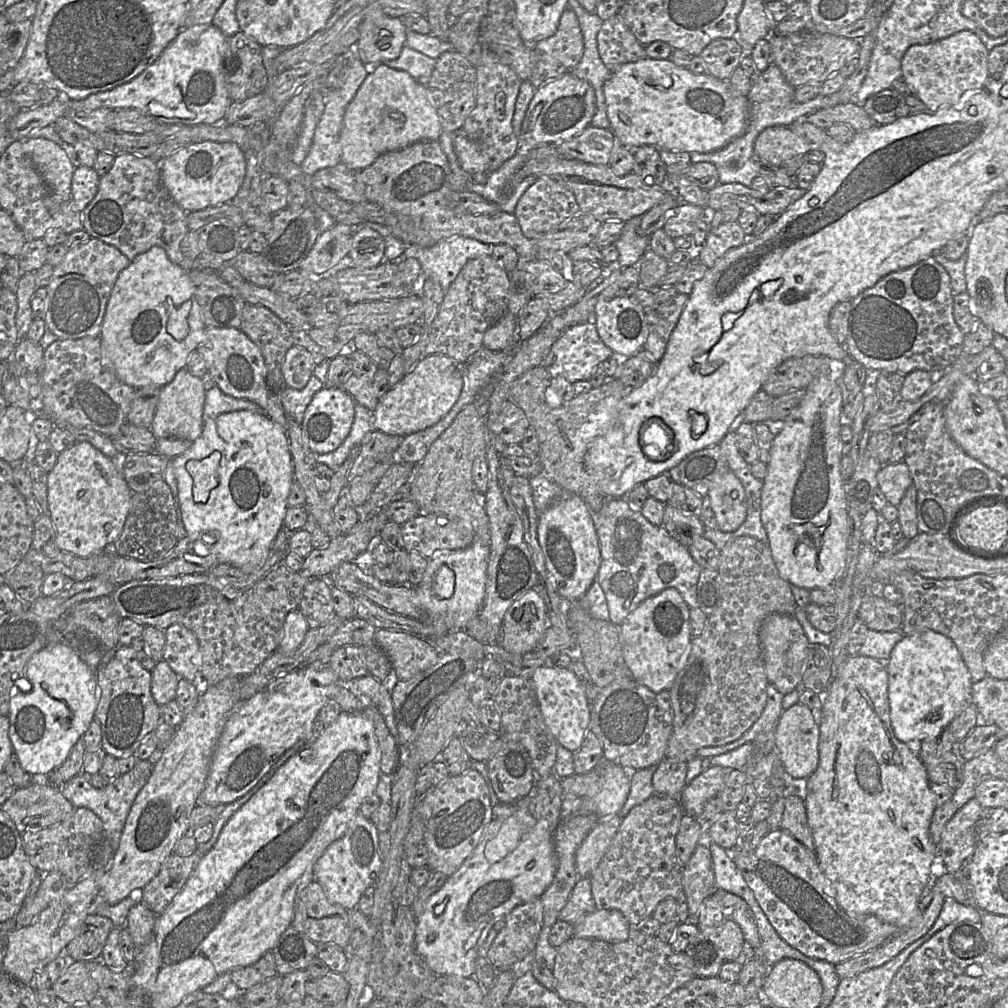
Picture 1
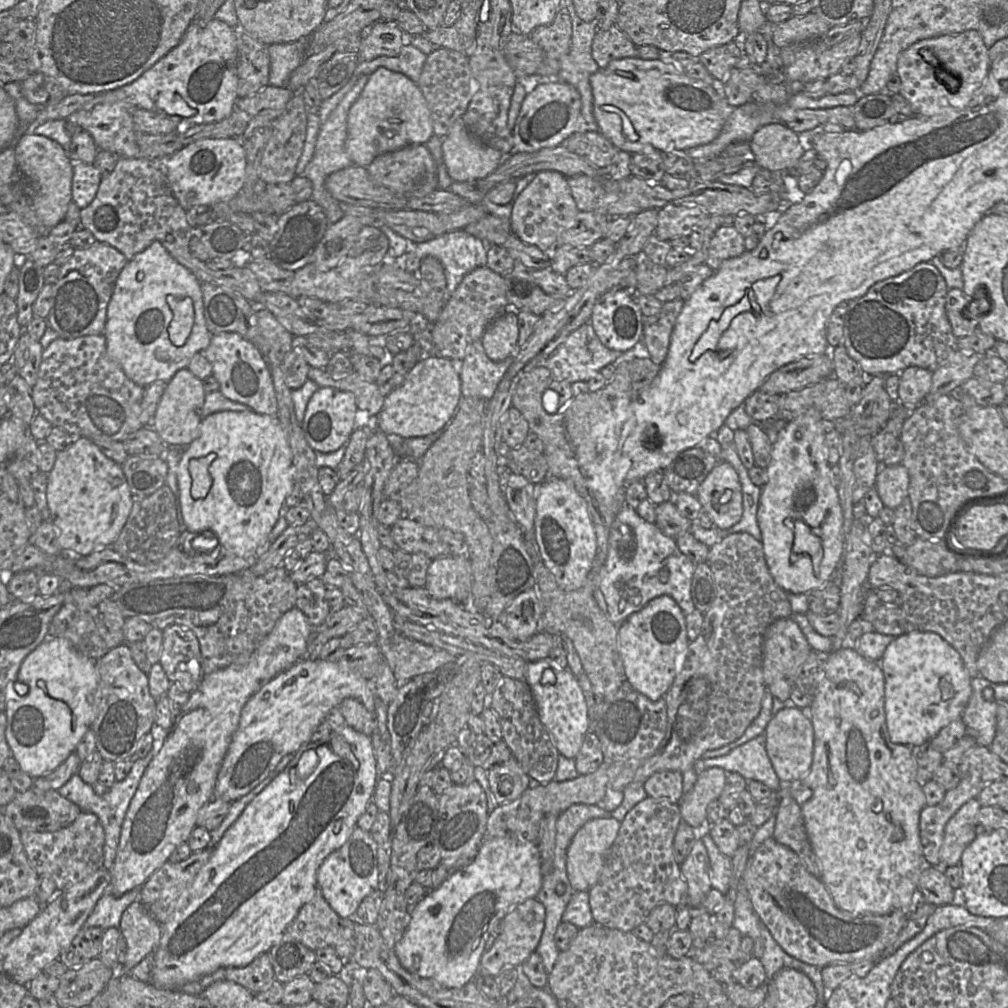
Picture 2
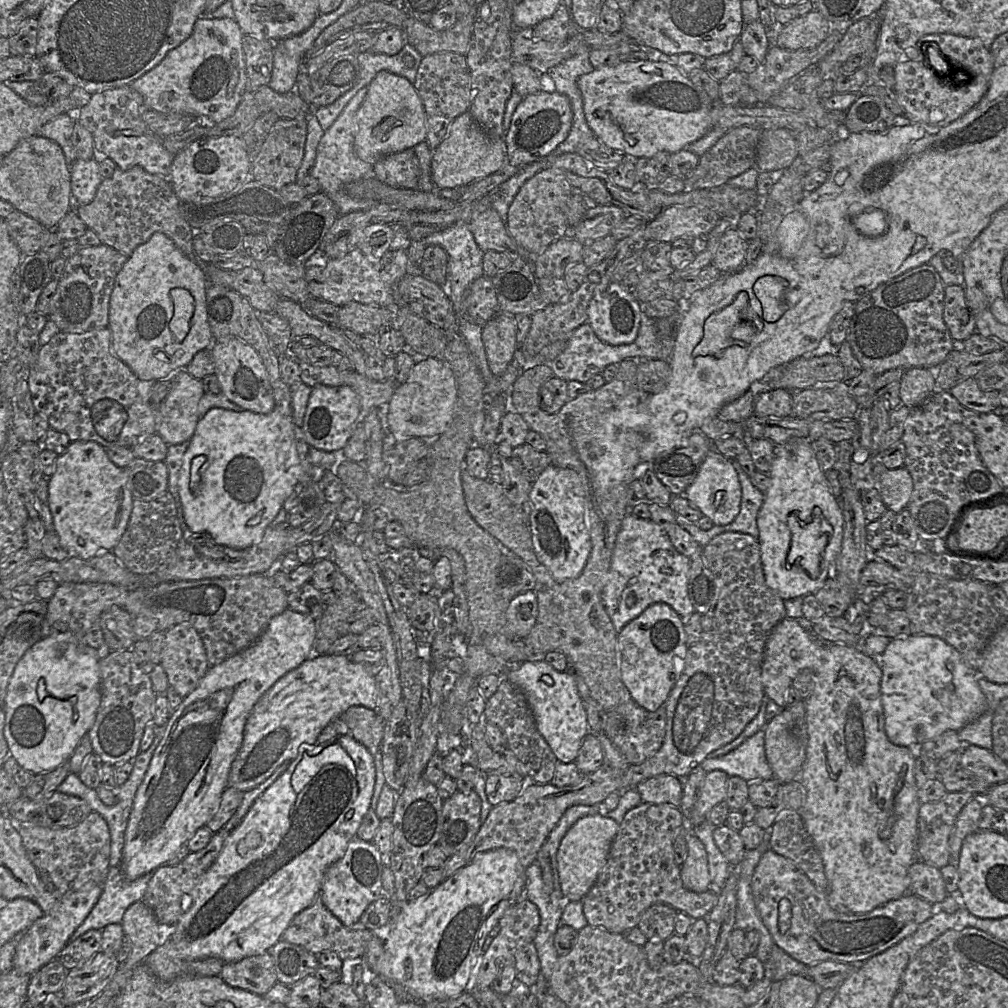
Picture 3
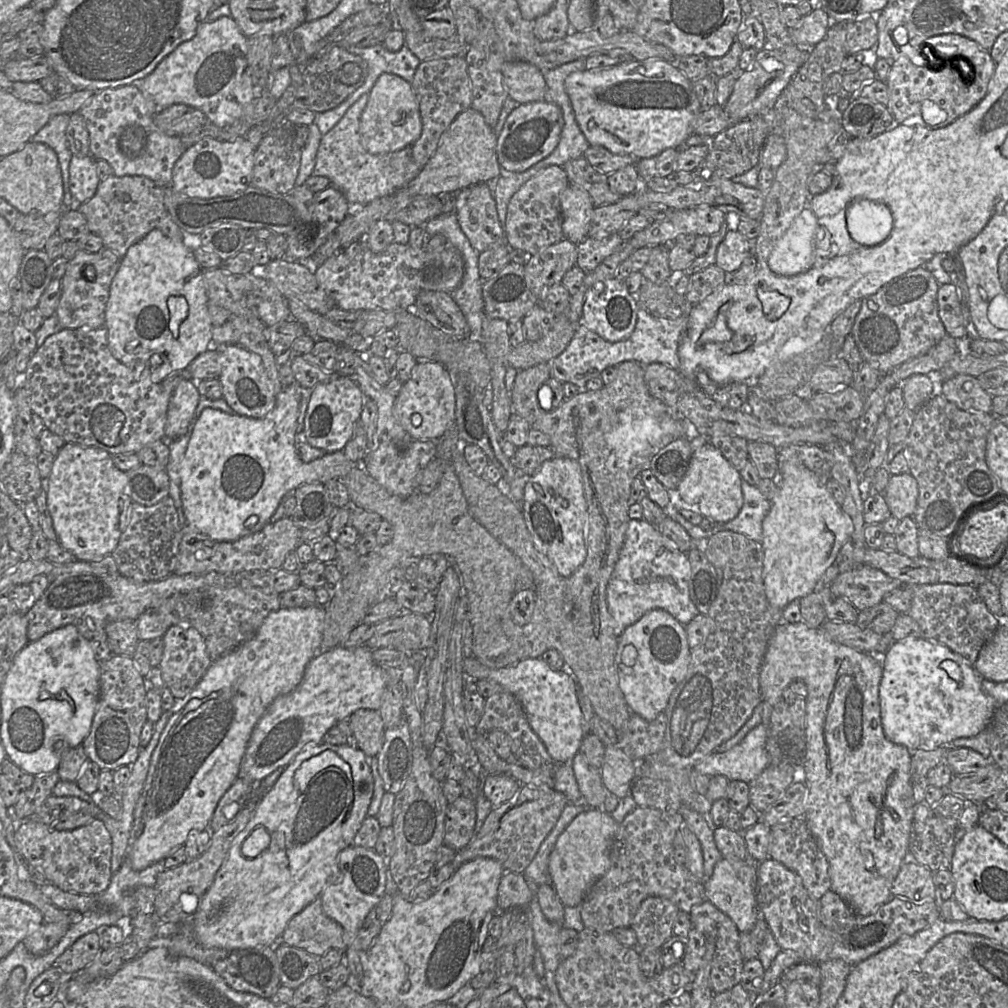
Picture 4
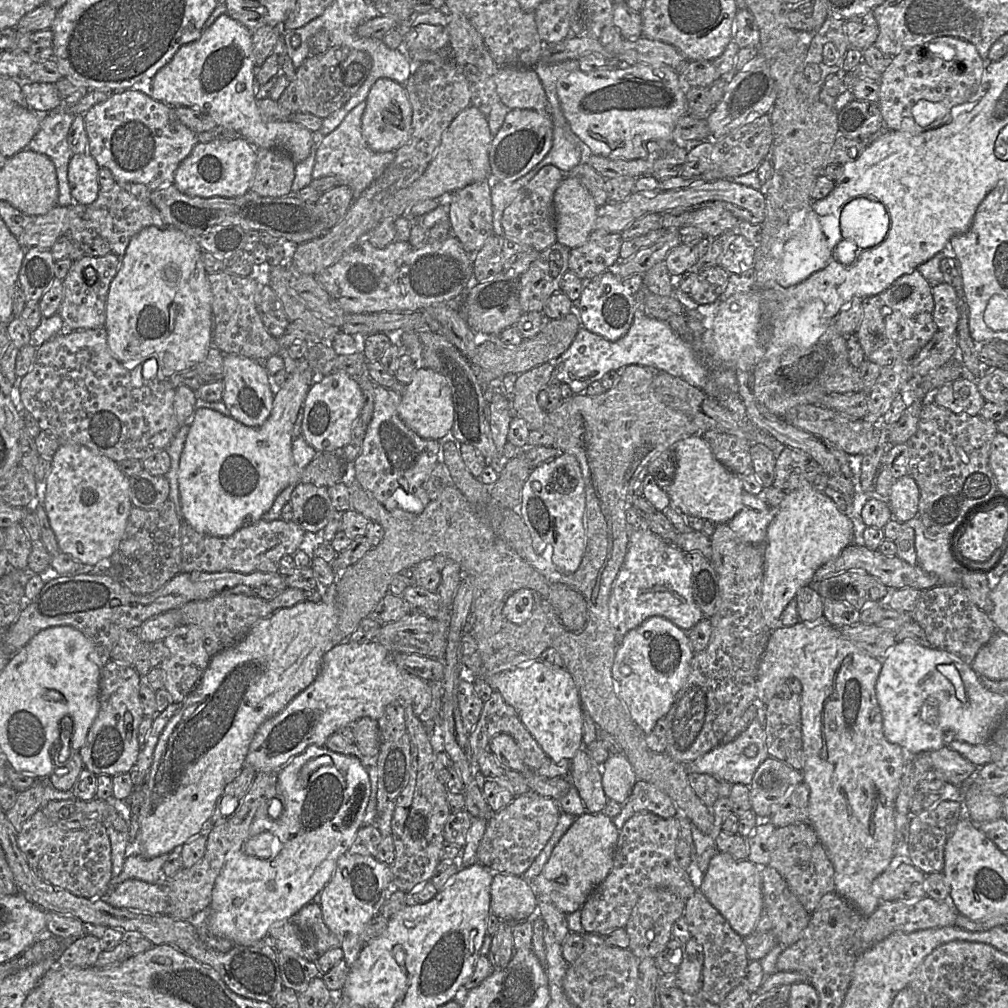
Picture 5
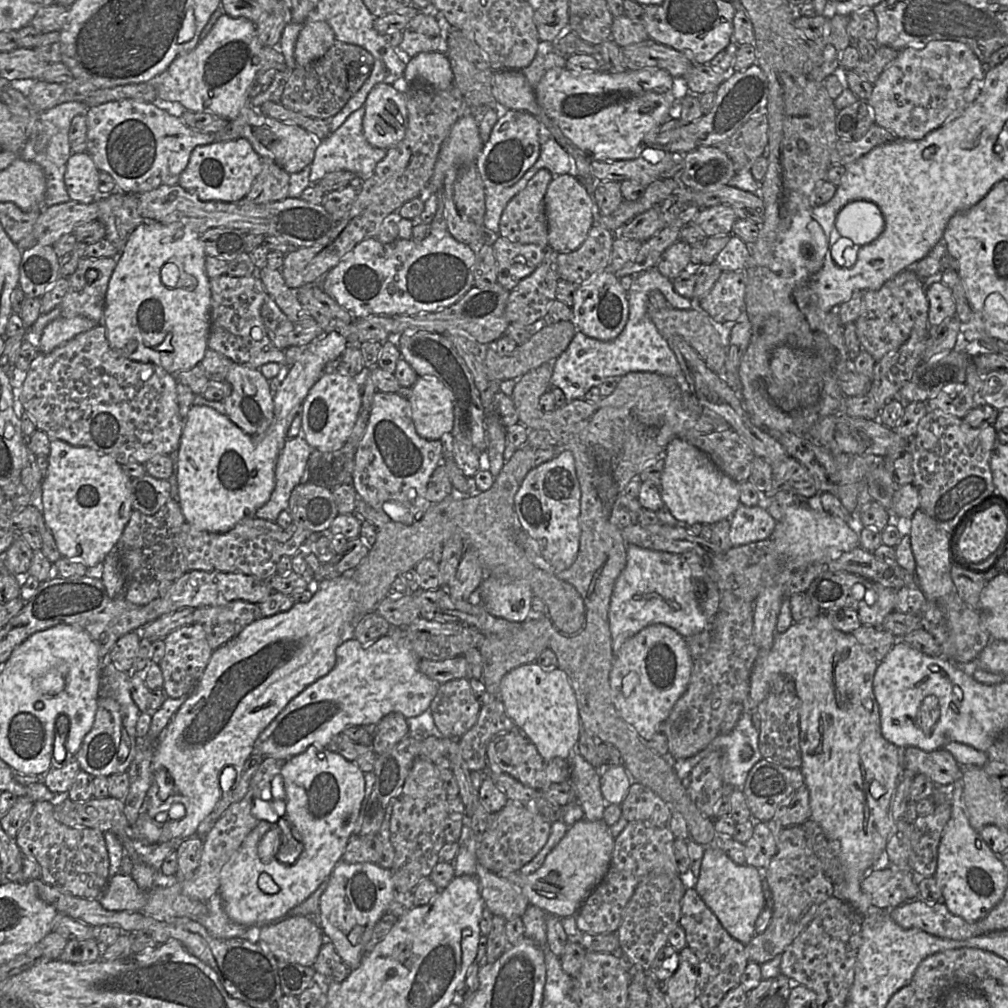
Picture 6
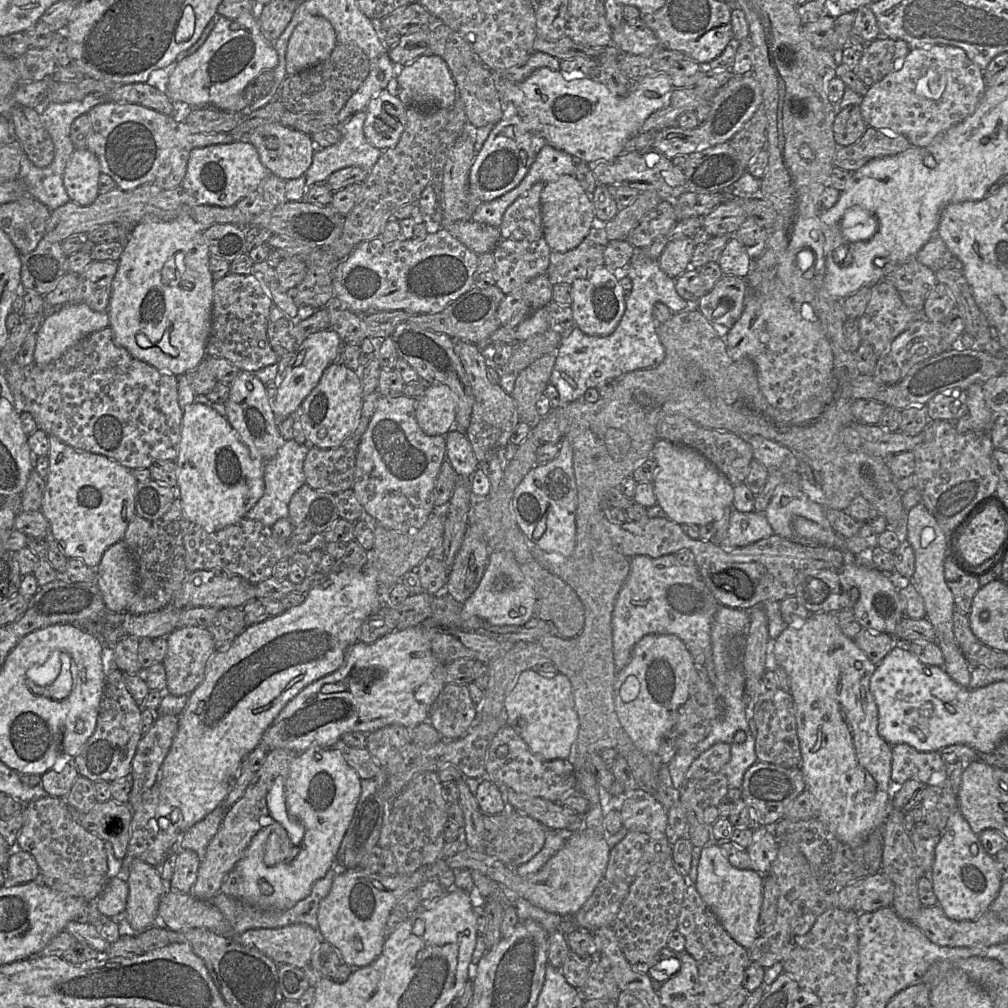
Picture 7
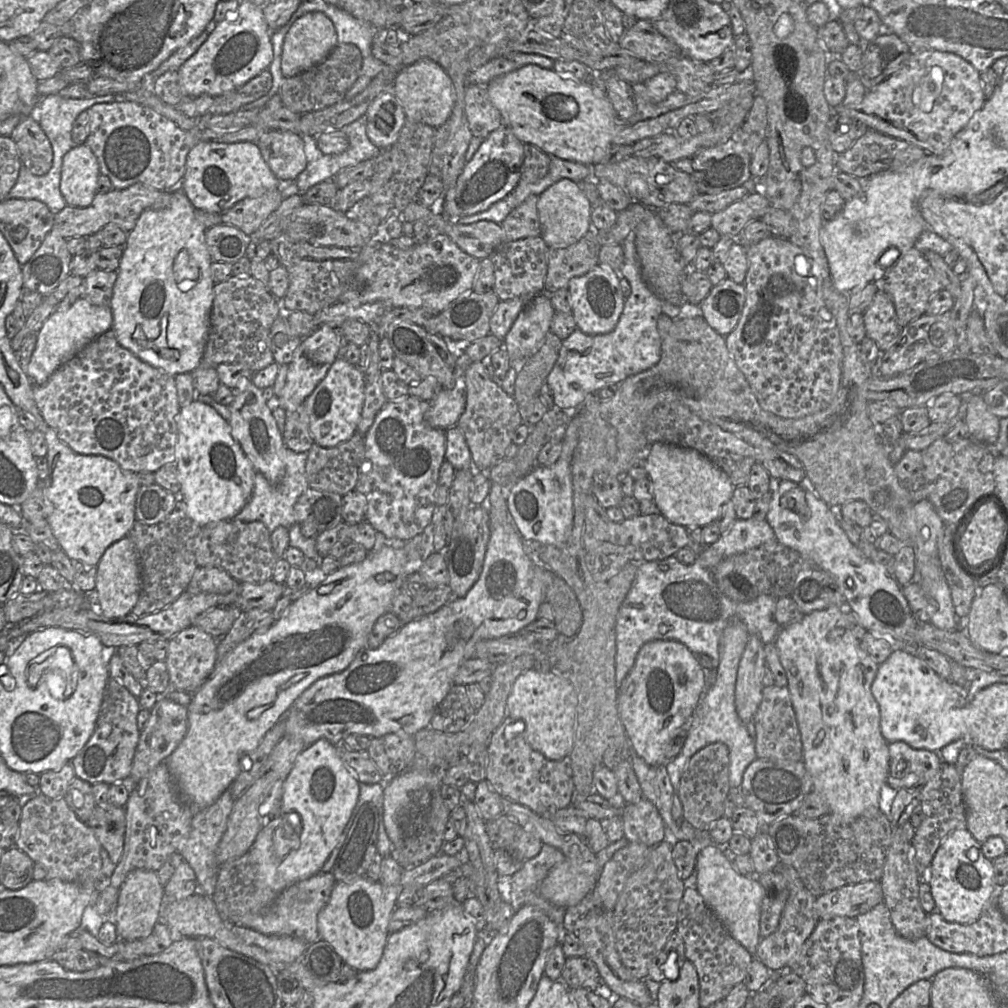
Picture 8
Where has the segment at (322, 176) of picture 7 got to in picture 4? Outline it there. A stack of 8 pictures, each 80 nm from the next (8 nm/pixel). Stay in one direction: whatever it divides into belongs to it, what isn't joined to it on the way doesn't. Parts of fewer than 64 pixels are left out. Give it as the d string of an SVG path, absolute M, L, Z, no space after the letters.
M363 94L340 121L322 136L313 176L324 176L345 196L351 207L364 207L376 199L391 196L417 177L421 169L412 159L411 146L387 154L371 154L362 145L360 117L369 94Z

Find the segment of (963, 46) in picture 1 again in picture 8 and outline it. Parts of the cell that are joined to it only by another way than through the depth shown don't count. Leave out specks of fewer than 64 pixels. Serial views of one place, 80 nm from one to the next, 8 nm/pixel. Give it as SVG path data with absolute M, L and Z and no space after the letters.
M939 50L912 51L901 67L876 87L867 91L860 103L841 107L840 116L850 117L864 128L919 146L927 153L942 155L954 136L984 105L985 95L980 76L981 72L957 54Z

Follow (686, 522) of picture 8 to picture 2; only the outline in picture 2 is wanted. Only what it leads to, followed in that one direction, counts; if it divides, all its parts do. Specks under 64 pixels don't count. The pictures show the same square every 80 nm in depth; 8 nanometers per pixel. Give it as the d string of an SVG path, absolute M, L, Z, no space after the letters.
M720 461L701 483L696 497L706 511L714 526L720 529L728 529L737 524L743 514L742 486L734 468L727 461Z

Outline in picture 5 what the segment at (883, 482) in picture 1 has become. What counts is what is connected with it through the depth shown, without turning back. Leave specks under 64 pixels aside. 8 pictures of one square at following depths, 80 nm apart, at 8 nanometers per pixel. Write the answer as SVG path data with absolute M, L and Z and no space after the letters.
M912 476L894 480L887 498L893 518L905 523L918 516L919 496L919 488Z

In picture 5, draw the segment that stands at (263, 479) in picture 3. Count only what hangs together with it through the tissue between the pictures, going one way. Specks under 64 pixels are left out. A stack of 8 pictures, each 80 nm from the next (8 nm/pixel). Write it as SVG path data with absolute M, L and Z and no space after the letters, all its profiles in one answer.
M297 360L297 366L295 370L288 374L288 378L285 383L277 390L274 395L273 407L267 420L259 427L246 426L239 421L235 420L231 416L225 416L220 412L217 412L208 408L198 408L194 411L194 420L190 425L184 447L180 457L179 470L178 470L178 489L180 505L184 522L191 526L195 531L201 534L206 534L214 537L228 537L235 533L237 530L244 526L248 526L247 523L256 523L262 520L263 515L272 507L275 498L278 494L290 485L297 485L298 483L313 484L318 487L330 487L336 483L343 482L349 486L350 483L356 481L354 479L354 462L347 461L341 452L322 452L318 453L317 456L303 469L299 468L292 456L292 432L293 427L298 415L300 408L303 406L305 397L313 384L314 371L311 369L309 364L304 360Z

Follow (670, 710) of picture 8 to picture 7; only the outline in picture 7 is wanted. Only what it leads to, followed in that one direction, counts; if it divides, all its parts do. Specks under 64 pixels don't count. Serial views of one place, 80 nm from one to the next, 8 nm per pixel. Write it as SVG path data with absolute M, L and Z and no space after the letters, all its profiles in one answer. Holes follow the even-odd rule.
M674 634L645 635L633 648L628 664L617 672L614 683L614 706L621 726L635 746L645 754L657 755L665 734L673 730L679 708L688 700L698 680L698 667L686 644ZM628 676L635 676L640 684L637 697L624 702L620 688Z

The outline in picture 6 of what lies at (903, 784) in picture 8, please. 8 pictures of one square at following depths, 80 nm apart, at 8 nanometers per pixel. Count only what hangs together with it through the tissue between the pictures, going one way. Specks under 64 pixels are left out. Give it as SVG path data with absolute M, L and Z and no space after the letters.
M917 747L901 749L903 770L912 771L915 775L924 774L935 785L950 785L963 776L963 768L953 755L943 748L930 752Z

